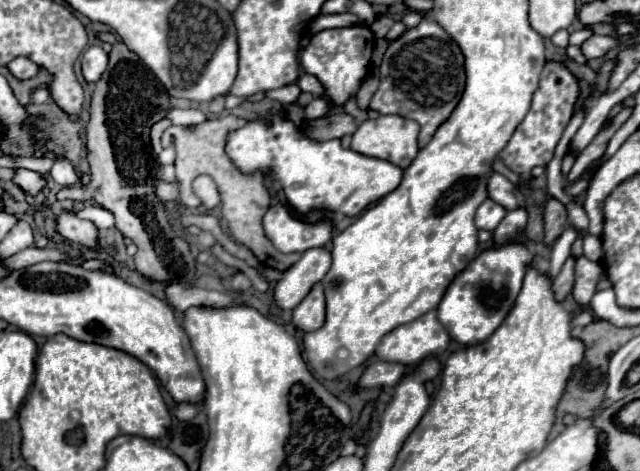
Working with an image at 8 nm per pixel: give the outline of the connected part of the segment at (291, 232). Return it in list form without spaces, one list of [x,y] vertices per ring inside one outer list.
[[[274,204],[264,216],[264,232],[272,240],[272,244],[288,254],[288,252],[304,252],[308,248],[326,246],[332,240],[332,226],[330,218],[318,220],[308,224],[296,218],[286,206]]]

